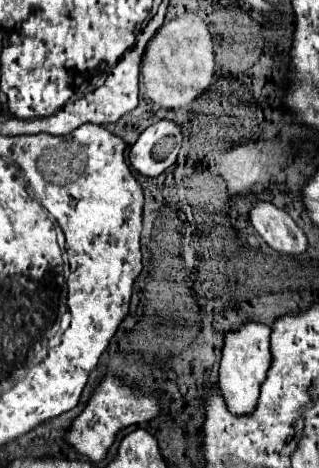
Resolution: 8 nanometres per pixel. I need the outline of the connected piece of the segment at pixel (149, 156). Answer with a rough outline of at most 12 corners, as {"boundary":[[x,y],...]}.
{"boundary":[[161,119],[139,135],[129,161],[157,177],[175,163],[185,137]]}

